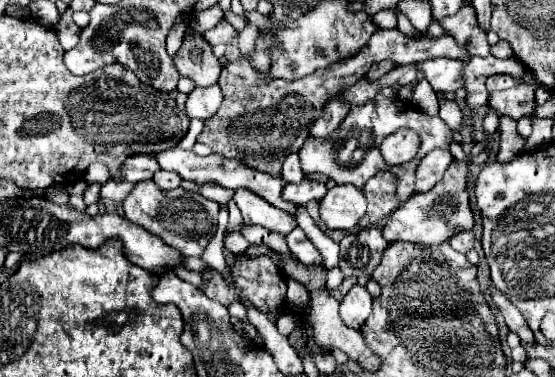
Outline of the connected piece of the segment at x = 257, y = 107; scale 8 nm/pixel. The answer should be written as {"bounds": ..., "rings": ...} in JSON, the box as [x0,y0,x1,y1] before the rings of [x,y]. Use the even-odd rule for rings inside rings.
{"bounds":[198,28,472,176],"rings":[[[396,28],[376,30],[358,54],[292,82],[274,80],[266,74],[260,74],[250,66],[248,58],[240,58],[238,62],[226,64],[222,68],[218,84],[222,88],[224,102],[220,110],[206,120],[198,142],[210,146],[214,152],[220,152],[224,156],[240,158],[250,168],[278,176],[284,156],[302,148],[304,140],[308,138],[310,126],[322,116],[322,108],[326,106],[326,102],[340,96],[344,90],[364,78],[372,64],[380,60],[396,60],[396,64],[418,64],[438,56],[462,62],[470,62],[472,58],[468,50],[464,46],[458,46],[452,36],[412,40]]]}

